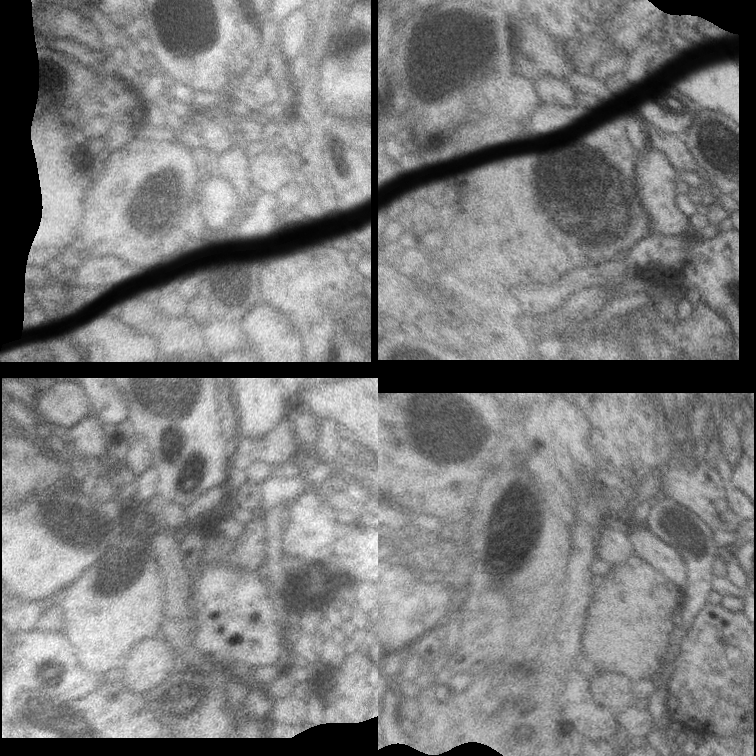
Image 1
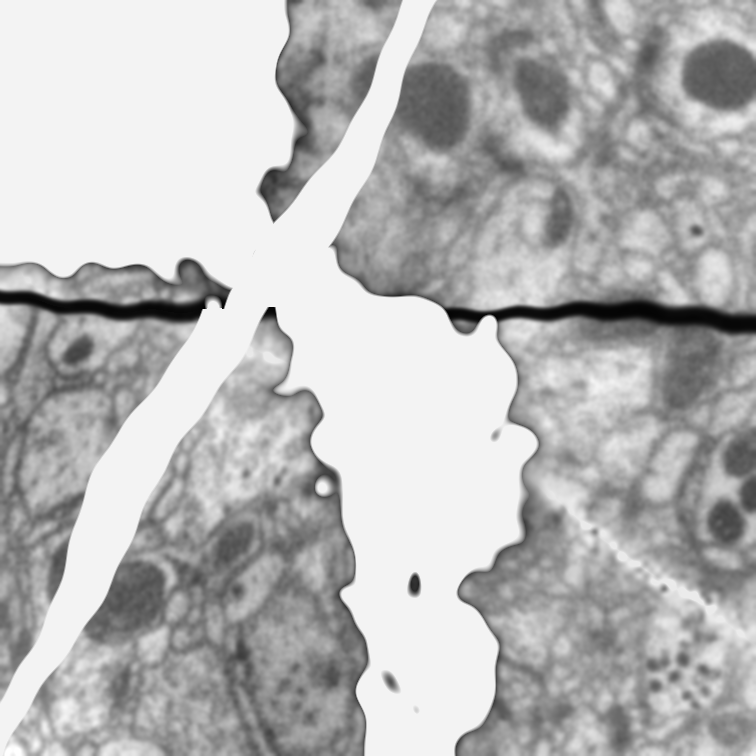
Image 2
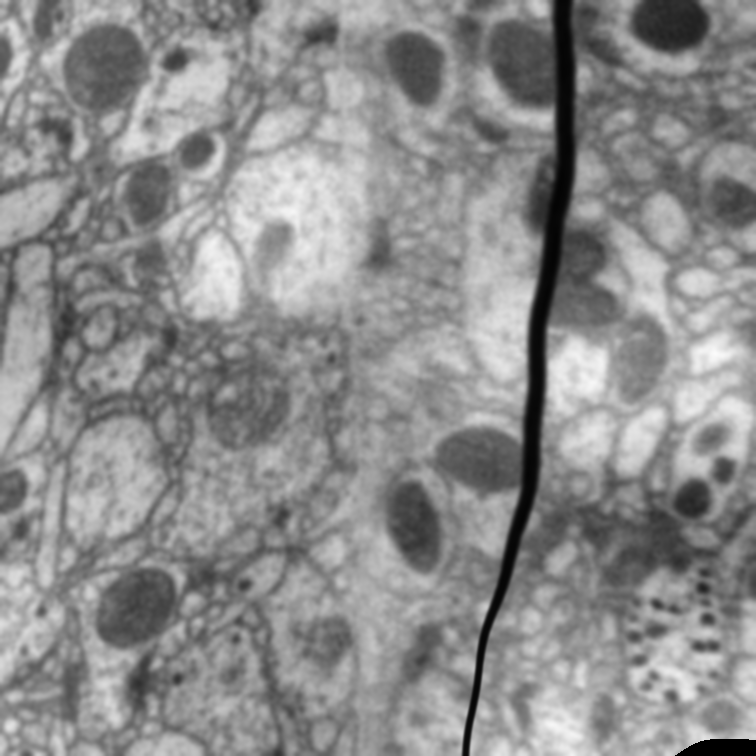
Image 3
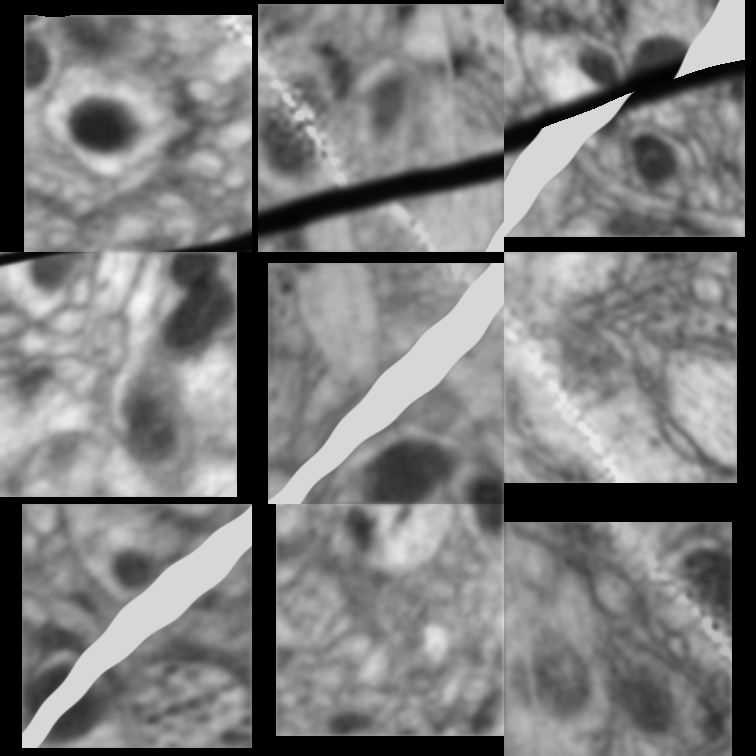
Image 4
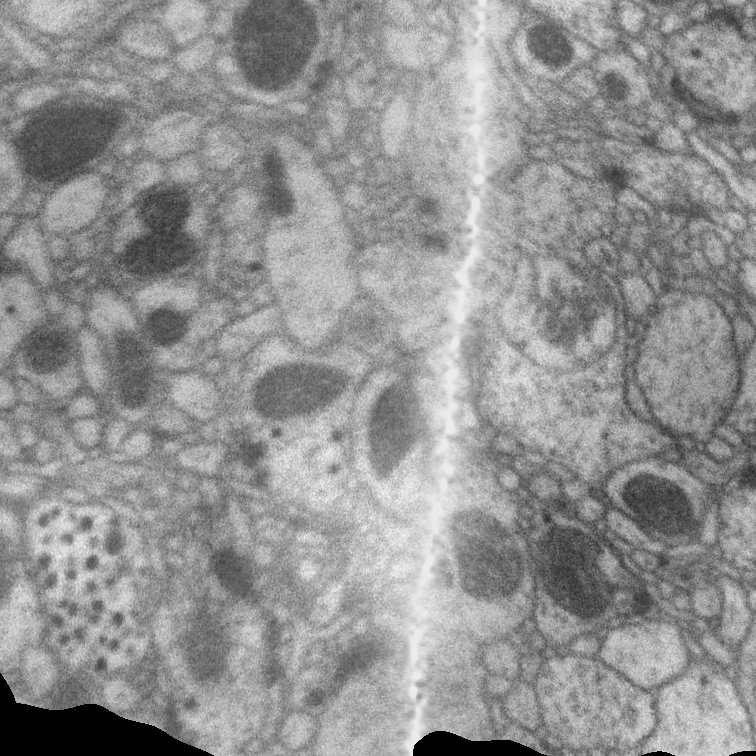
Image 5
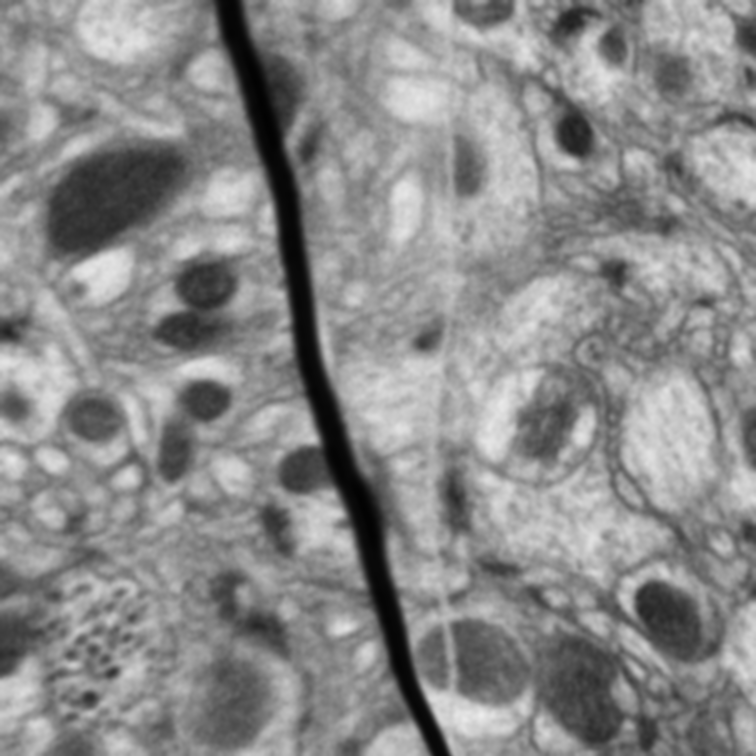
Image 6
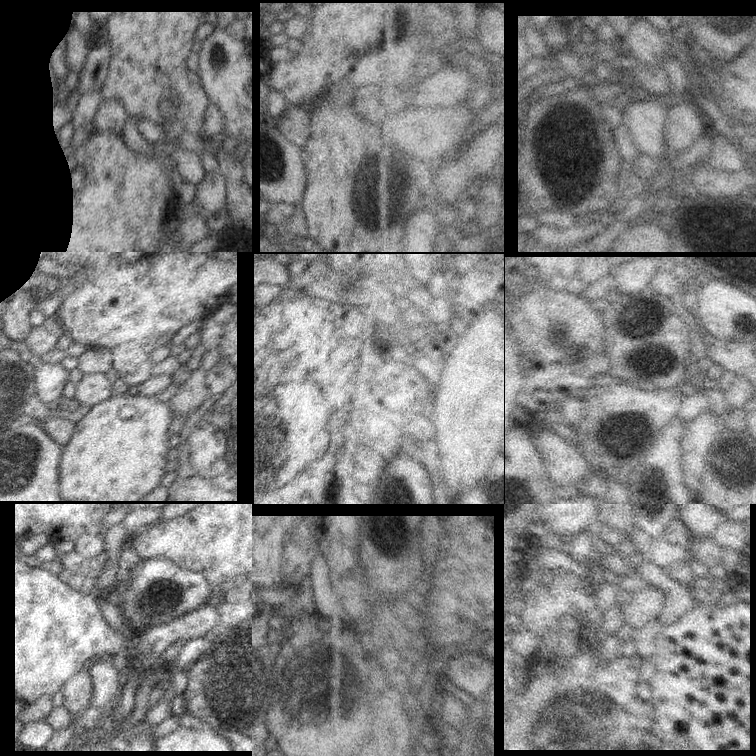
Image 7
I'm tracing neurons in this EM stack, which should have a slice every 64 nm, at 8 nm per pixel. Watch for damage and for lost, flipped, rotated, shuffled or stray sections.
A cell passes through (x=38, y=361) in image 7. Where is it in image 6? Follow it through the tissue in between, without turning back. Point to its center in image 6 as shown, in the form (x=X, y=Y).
(x=740, y=352)

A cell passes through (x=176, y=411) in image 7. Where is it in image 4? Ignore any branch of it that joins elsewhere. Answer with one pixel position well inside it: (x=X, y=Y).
(x=652, y=356)

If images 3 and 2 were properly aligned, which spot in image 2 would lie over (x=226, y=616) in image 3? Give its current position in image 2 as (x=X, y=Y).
(x=214, y=630)

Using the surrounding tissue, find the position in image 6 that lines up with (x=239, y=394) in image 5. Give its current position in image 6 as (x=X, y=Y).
(x=267, y=469)

